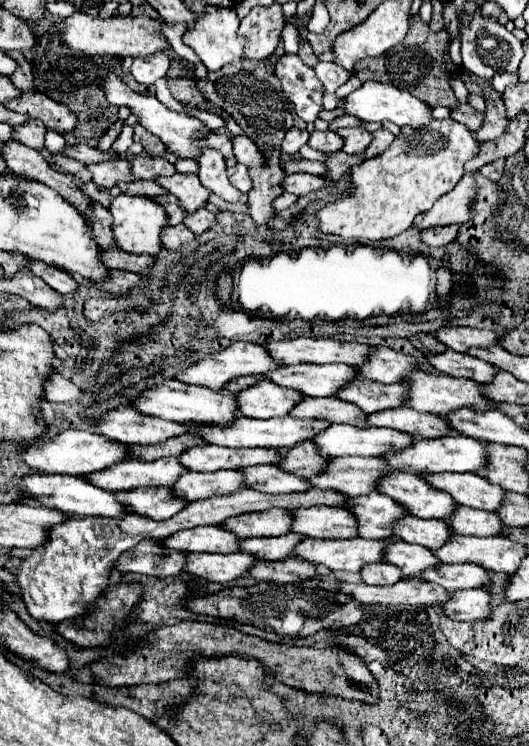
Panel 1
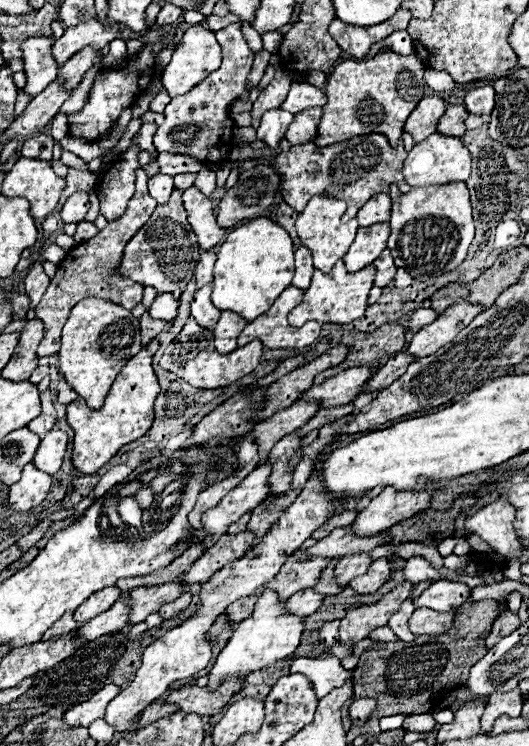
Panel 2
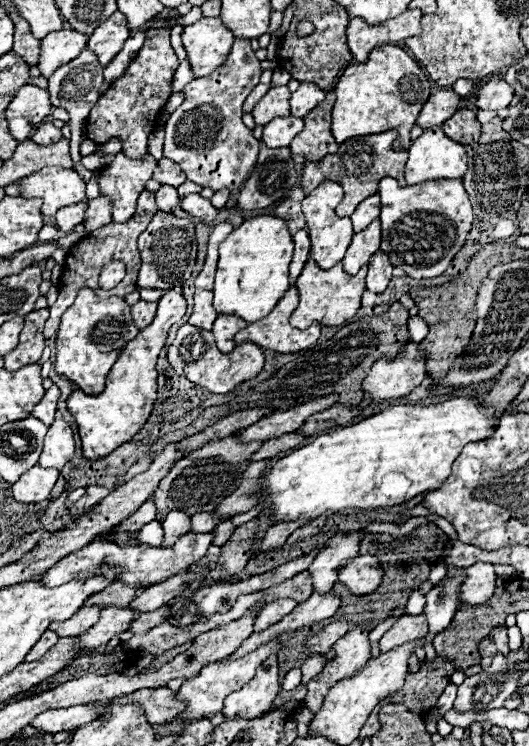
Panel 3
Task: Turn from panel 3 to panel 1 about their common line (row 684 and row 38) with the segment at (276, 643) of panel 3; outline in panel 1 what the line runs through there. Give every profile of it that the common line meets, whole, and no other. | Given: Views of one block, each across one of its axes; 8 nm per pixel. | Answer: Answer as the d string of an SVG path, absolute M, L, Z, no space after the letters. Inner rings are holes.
M206 6L204 14L198 16L192 24L186 26L186 32L182 36L182 42L186 46L190 46L200 60L204 62L204 66L208 70L218 70L234 60L242 60L242 38L238 36L238 26L240 26L240 18L236 16L234 8L216 8L216 6Z

